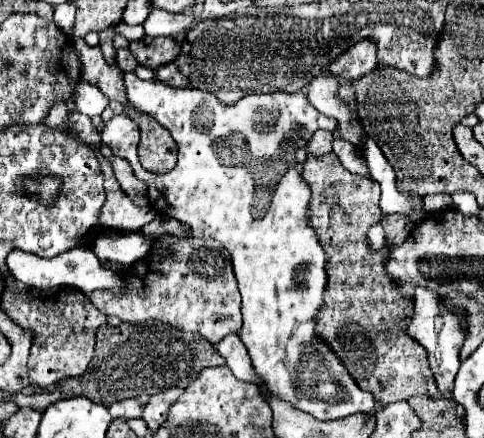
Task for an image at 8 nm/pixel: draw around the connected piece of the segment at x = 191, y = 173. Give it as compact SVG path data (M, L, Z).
M125 73L125 89L133 109L149 113L171 131L179 149L177 165L163 175L143 169L137 159L139 127L127 115L113 115L113 119L105 123L101 139L111 147L113 155L131 163L137 179L147 183L149 201L159 213L191 225L193 237L213 237L221 241L231 253L233 271L243 297L243 327L239 337L249 351L257 377L263 381L257 385L259 393L263 397L269 393L285 399L295 409L315 415L317 419L339 419L359 411L375 411L377 407L371 393L359 389L351 373L347 373L347 367L335 357L335 353L331 353L331 347L315 337L315 313L323 309L323 293L327 285L327 255L323 245L319 245L319 237L315 237L315 229L307 225L311 189L307 181L303 181L303 161L307 157L311 135L317 129L335 129L337 121L313 109L303 91L247 95L235 105L225 105L207 91L199 89L199 93L195 93L195 89L171 89L171 85L163 85L155 79L141 81L135 73Z

